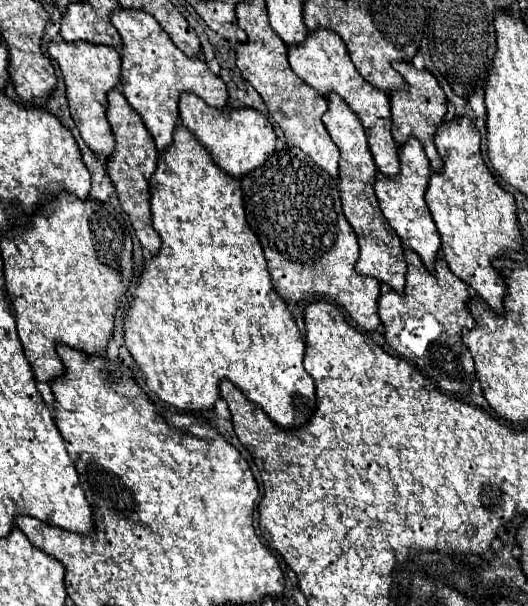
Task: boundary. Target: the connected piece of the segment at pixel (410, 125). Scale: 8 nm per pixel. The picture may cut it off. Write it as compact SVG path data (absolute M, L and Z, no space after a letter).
M392 61L390 63L402 77L404 81L408 83L408 89L400 89L400 91L392 91L390 93L390 105L392 105L392 137L396 141L396 145L402 145L408 137L416 137L428 159L430 159L430 165L434 171L440 171L442 169L442 159L434 147L434 133L436 133L436 127L444 121L446 117L446 95L442 91L442 87L438 85L438 79L428 71L428 69L416 69L412 63L408 61Z

